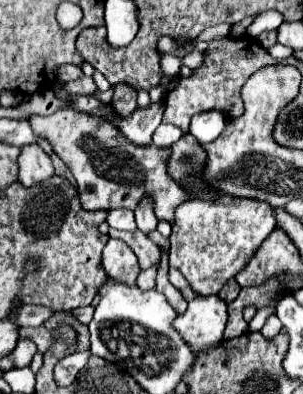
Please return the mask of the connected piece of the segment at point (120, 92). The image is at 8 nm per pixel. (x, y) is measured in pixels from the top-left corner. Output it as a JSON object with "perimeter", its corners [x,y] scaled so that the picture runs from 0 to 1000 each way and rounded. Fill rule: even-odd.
{"perimeter":[[[393,211],[393,221],[380,226],[380,246],[373,246],[373,277],[399,292],[419,297],[452,277],[452,231],[419,216],[419,211]]]}

